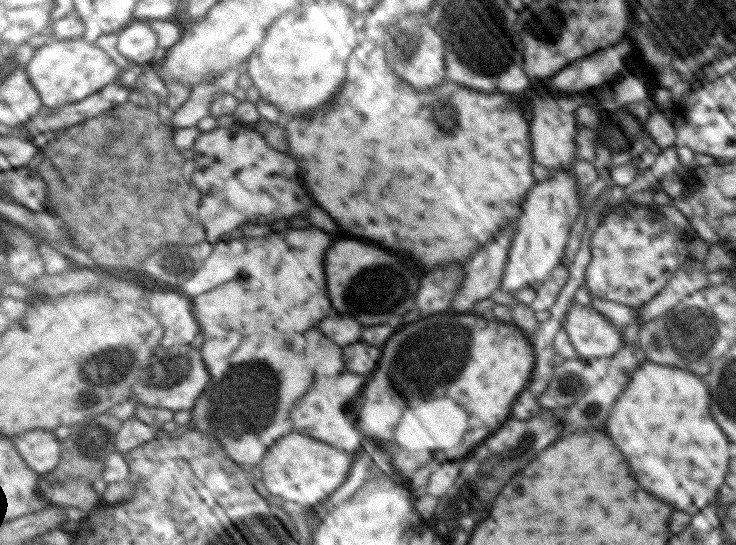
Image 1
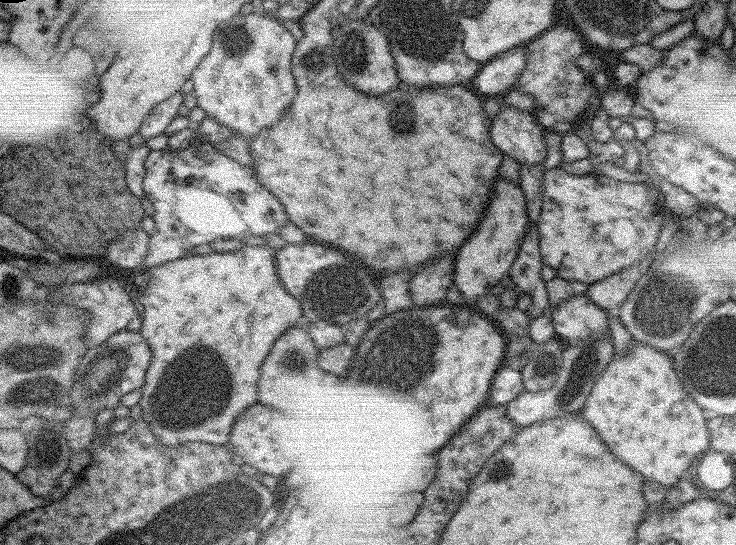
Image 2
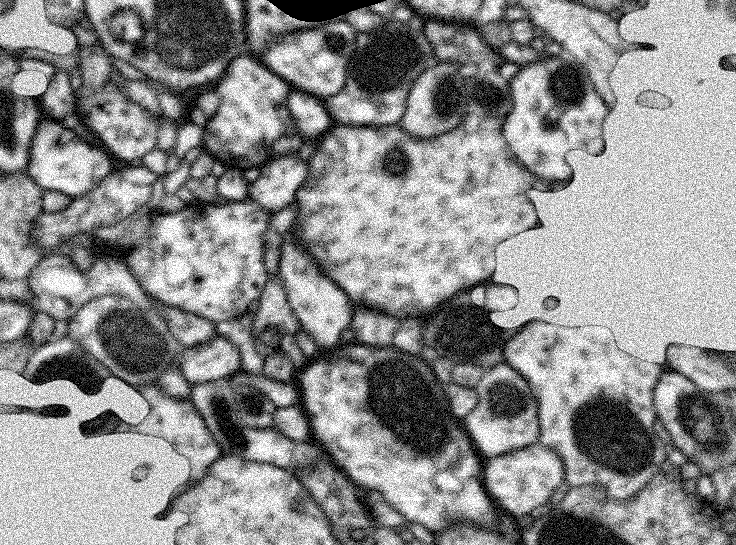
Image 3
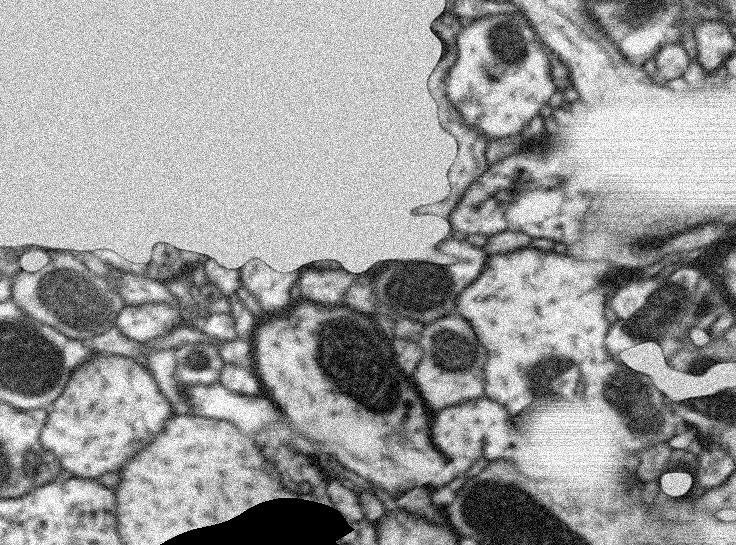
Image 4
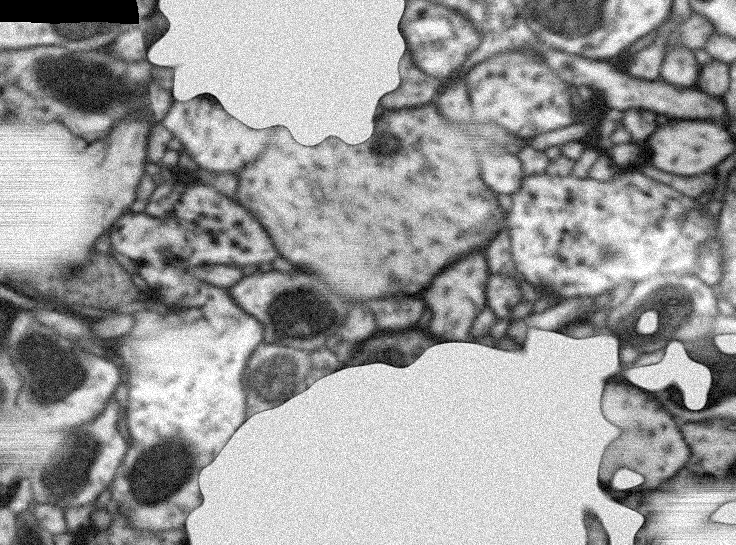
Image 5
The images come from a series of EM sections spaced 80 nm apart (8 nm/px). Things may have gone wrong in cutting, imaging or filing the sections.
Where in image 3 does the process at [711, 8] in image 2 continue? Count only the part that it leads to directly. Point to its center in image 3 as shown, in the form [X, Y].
[96, 66]

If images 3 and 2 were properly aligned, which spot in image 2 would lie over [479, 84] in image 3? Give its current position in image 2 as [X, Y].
[325, 46]

